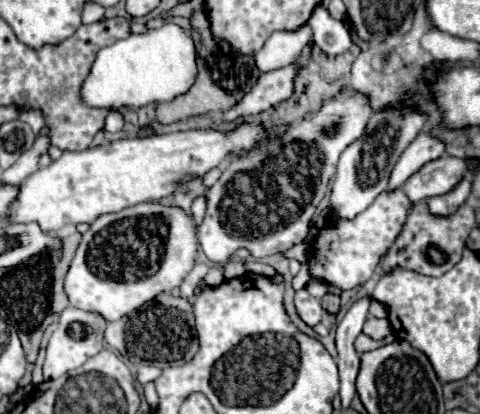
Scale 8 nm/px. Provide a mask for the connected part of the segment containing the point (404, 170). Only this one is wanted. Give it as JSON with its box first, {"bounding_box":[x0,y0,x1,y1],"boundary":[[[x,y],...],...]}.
{"bounding_box":[388,133,444,189],"boundary":[[[420,133],[410,145],[408,149],[400,155],[394,171],[392,171],[392,177],[390,177],[390,185],[388,189],[396,189],[396,187],[402,187],[404,181],[416,173],[416,169],[420,169],[424,163],[436,159],[436,157],[442,157],[444,155],[444,143],[438,139],[438,137],[432,137],[430,133]]]}

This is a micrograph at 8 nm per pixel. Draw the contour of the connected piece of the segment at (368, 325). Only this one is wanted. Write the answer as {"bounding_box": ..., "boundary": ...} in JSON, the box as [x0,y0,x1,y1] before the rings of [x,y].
{"bounding_box":[364,317,392,341],"boundary":[[[368,317],[368,321],[364,323],[364,333],[376,341],[388,337],[392,333],[392,327],[388,323],[388,319],[376,319],[376,317]]]}

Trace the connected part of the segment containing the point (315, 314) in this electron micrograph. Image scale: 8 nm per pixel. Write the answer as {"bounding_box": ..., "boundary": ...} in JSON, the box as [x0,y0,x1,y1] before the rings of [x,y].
{"bounding_box":[294,289,324,327],"boundary":[[[306,289],[296,291],[294,303],[296,303],[296,311],[298,311],[300,319],[302,319],[308,327],[314,327],[314,325],[320,323],[320,317],[322,317],[324,309],[322,309],[320,301],[318,301],[316,297],[312,297]]]}

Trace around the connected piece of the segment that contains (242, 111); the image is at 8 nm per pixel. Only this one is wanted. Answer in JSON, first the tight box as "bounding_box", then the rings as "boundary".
{"bounding_box":[220,43,312,123],"boundary":[[[308,43],[300,51],[300,55],[296,57],[294,63],[268,71],[268,73],[262,73],[258,77],[258,81],[254,83],[254,87],[242,99],[232,109],[228,109],[220,115],[222,121],[230,123],[240,115],[258,115],[260,111],[266,111],[272,105],[278,105],[280,101],[290,99],[294,93],[294,77],[298,75],[298,71],[302,67],[308,65],[310,51],[312,51],[312,45]]]}

